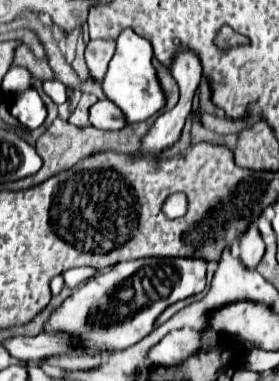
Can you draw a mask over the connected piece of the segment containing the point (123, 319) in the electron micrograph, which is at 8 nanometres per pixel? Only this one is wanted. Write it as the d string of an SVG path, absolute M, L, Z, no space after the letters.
M135 259L121 271L101 273L79 285L45 321L45 333L75 337L75 355L103 355L139 343L157 327L157 317L173 303L205 289L205 261L193 259Z

